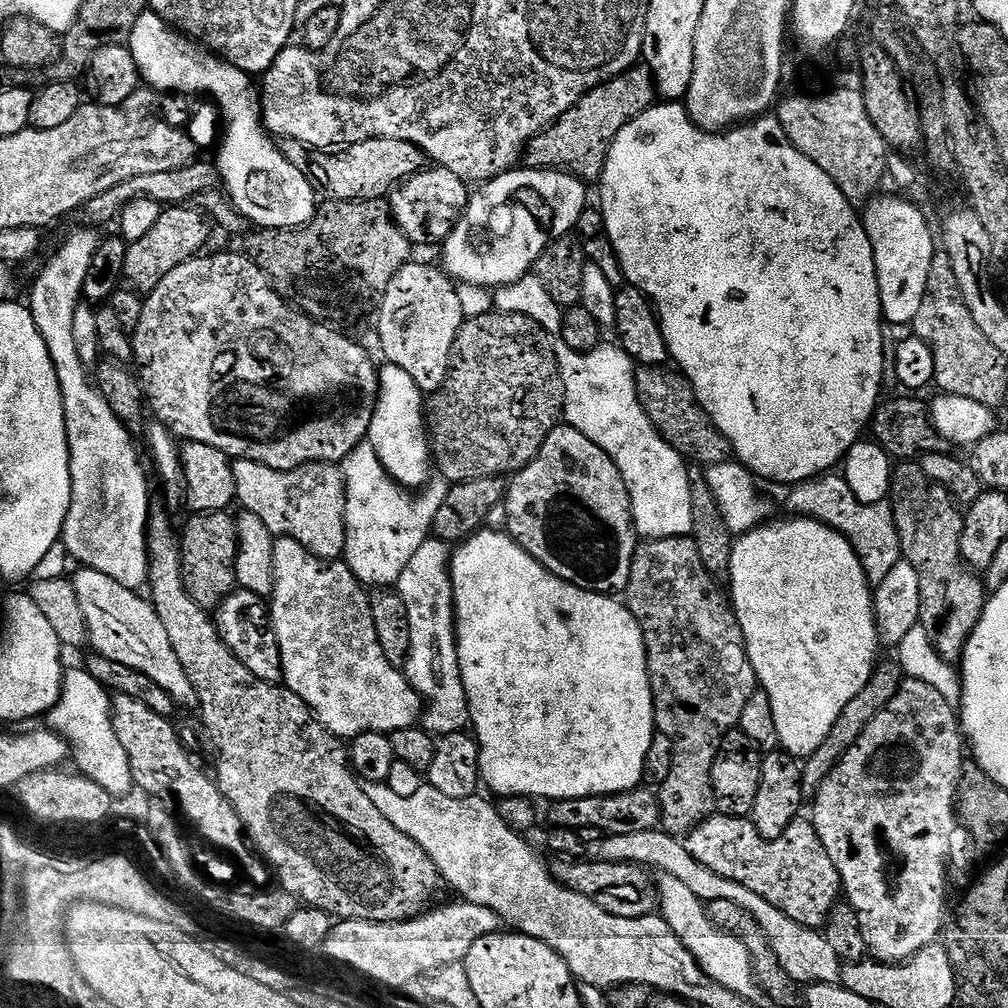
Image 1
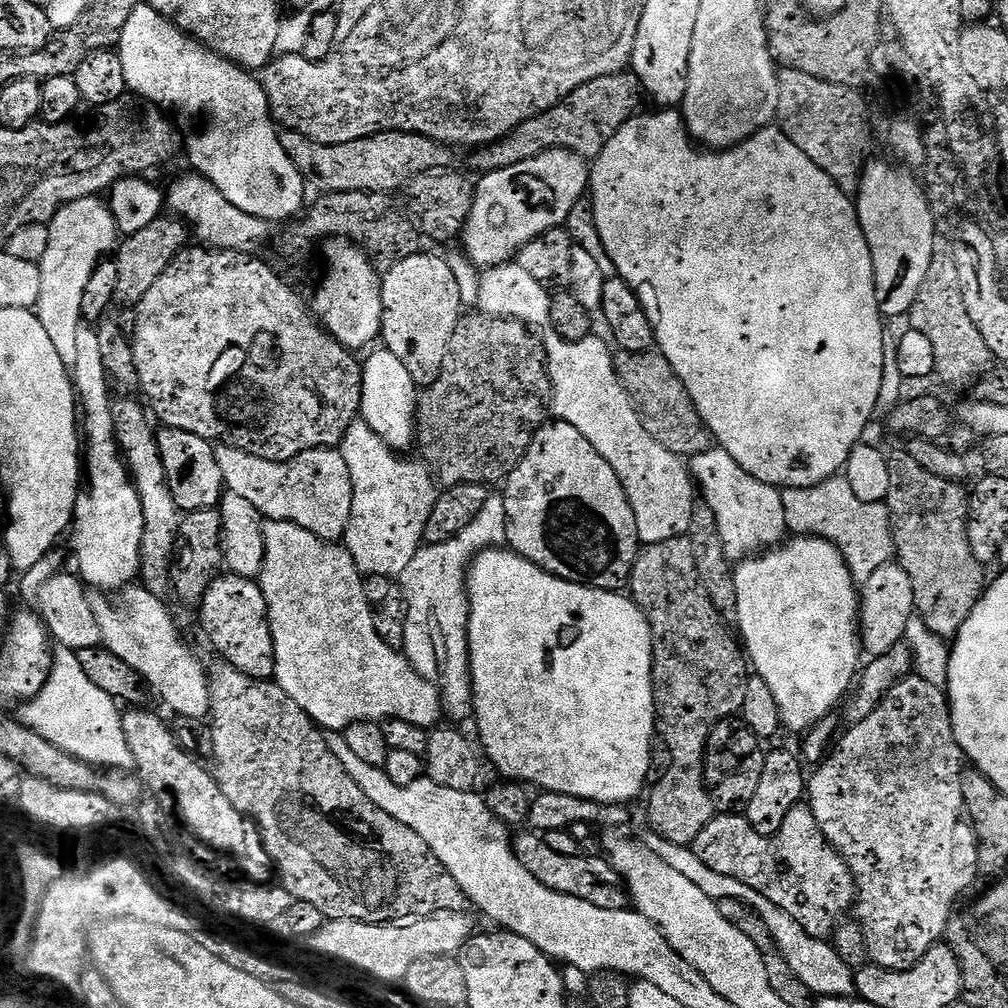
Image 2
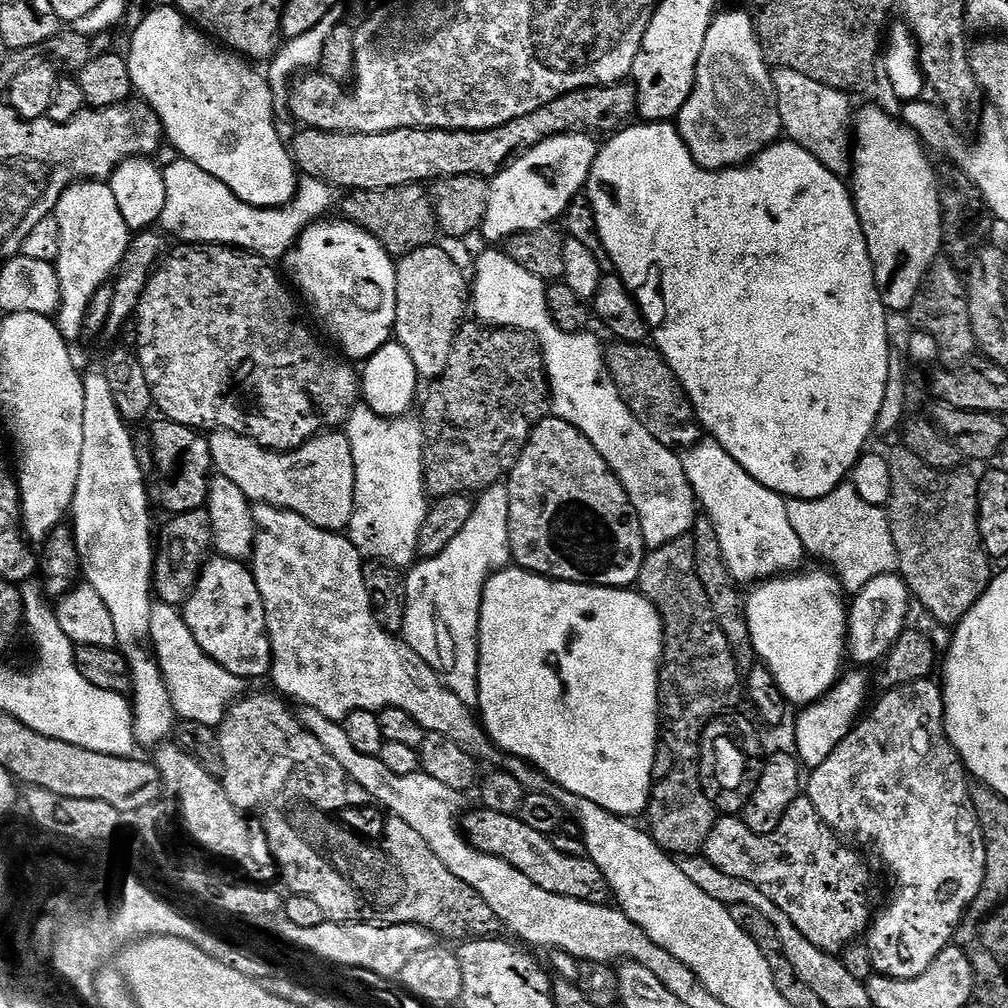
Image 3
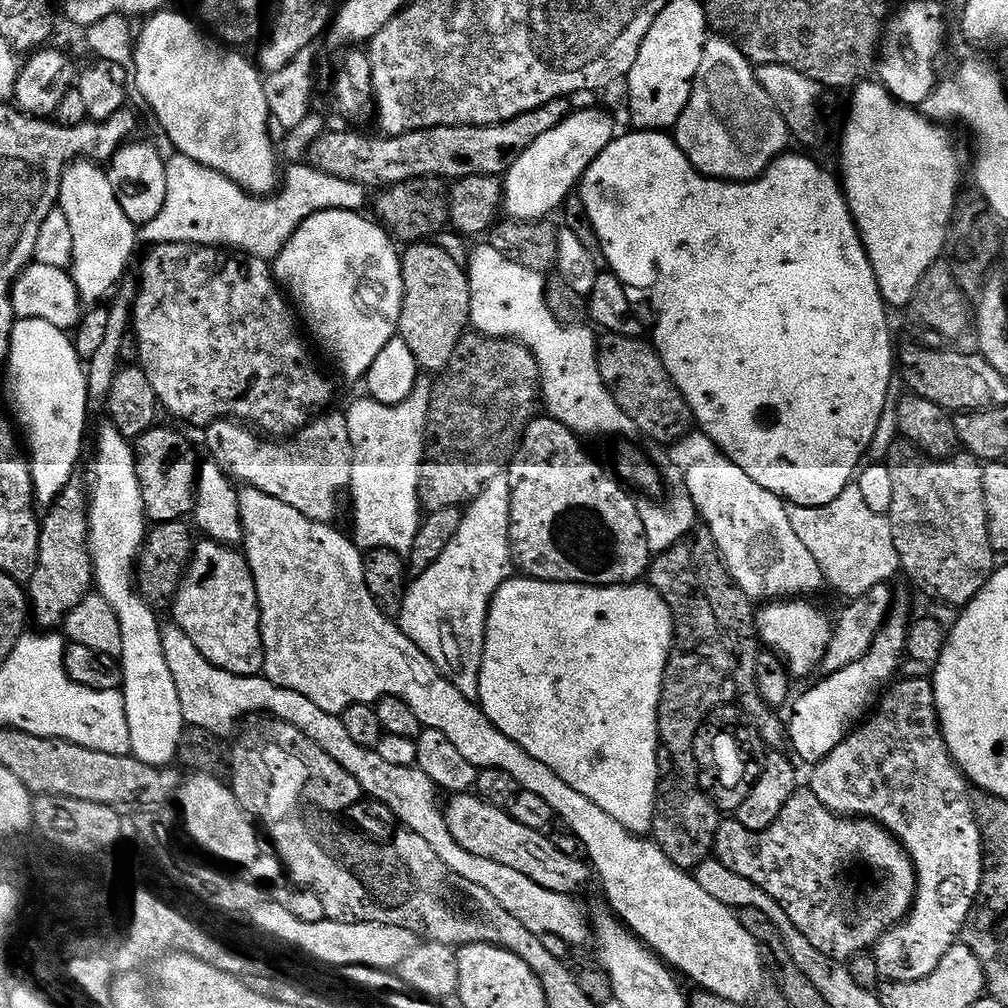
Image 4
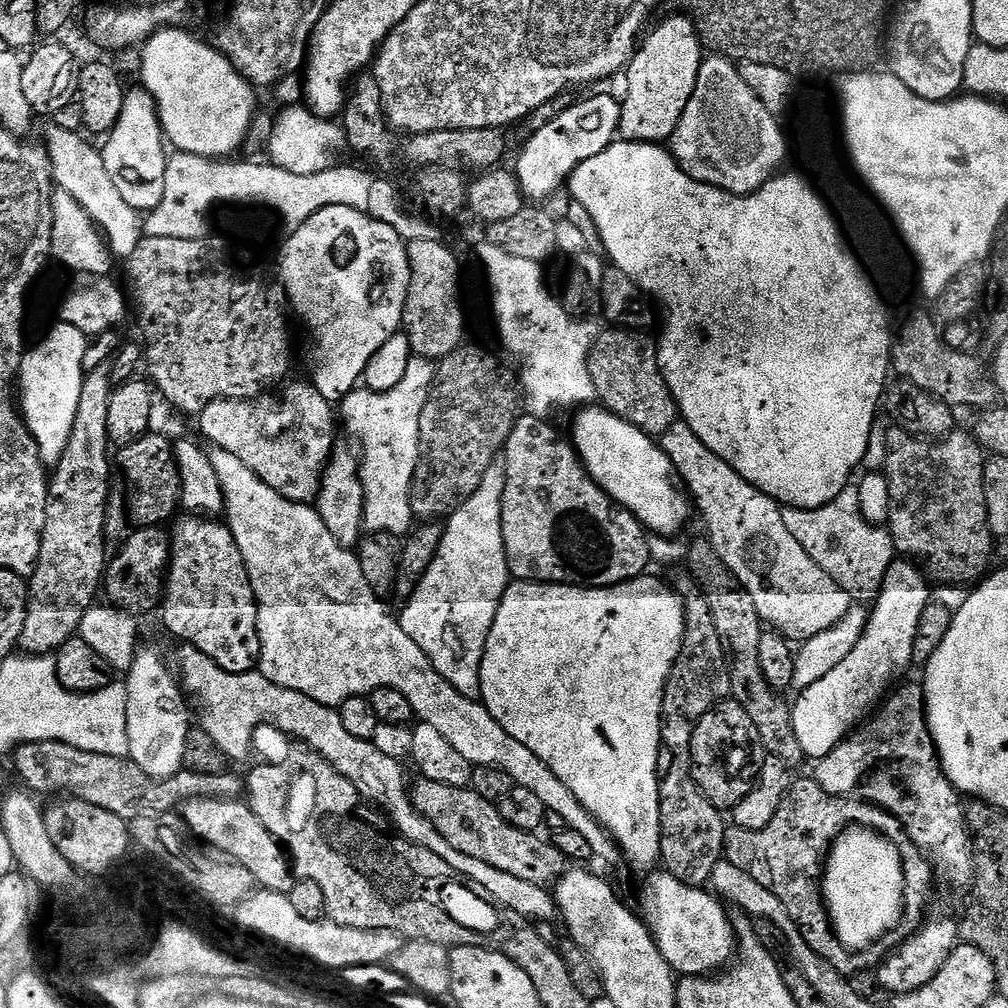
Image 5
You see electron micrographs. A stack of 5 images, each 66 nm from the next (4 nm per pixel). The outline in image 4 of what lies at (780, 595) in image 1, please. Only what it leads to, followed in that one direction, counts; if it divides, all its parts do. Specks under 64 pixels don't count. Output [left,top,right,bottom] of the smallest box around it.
[756,598,833,677]

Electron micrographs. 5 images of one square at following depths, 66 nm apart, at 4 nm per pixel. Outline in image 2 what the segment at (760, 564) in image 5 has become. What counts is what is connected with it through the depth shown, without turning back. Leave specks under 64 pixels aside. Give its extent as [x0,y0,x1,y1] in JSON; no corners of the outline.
[690,446,789,562]

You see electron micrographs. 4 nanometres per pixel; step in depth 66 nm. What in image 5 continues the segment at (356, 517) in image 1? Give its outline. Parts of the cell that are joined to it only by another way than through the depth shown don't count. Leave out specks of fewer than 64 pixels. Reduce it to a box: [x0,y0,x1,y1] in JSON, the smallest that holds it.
[344,355,437,538]

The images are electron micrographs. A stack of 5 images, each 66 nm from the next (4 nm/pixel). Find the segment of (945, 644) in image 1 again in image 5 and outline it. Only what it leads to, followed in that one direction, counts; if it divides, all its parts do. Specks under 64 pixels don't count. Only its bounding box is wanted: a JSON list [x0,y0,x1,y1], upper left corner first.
[882,426,994,586]

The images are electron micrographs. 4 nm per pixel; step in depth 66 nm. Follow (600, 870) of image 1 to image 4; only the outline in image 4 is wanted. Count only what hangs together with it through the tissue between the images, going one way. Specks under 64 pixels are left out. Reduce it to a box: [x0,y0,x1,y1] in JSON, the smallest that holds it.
[443,794,594,896]

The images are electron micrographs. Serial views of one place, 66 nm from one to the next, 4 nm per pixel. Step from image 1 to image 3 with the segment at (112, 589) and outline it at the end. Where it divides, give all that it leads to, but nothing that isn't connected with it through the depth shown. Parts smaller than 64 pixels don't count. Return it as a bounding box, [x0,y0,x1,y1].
[148,603,246,728]

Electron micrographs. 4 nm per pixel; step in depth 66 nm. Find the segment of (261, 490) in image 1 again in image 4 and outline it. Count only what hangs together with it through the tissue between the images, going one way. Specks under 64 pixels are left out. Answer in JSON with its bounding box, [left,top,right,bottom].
[203,412,352,521]

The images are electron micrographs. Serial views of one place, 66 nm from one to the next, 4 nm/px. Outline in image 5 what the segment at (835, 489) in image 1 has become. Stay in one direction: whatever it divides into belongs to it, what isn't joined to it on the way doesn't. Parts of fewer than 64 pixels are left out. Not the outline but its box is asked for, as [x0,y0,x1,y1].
[782,486,898,602]

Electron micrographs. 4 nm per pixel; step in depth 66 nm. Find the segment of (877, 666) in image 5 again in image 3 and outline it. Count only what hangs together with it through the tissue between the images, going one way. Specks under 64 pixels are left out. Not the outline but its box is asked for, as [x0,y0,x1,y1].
[794,671,870,770]

